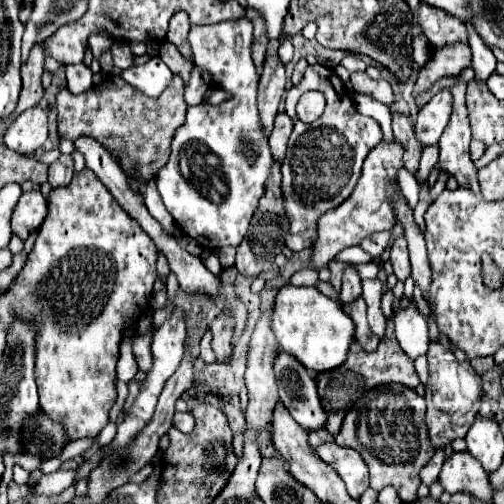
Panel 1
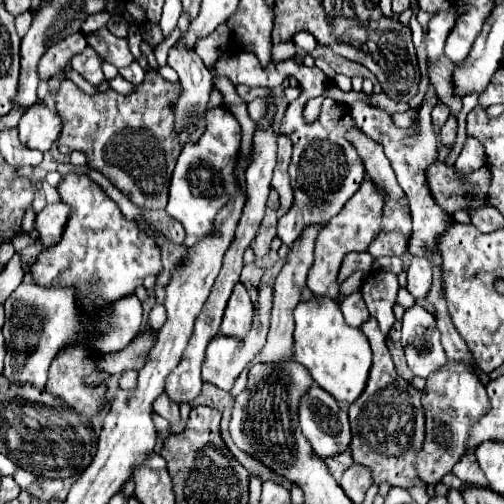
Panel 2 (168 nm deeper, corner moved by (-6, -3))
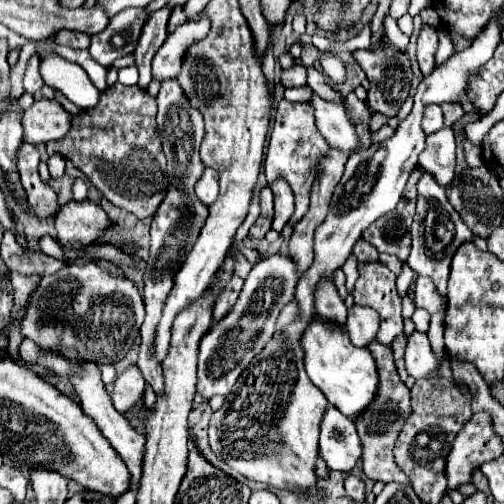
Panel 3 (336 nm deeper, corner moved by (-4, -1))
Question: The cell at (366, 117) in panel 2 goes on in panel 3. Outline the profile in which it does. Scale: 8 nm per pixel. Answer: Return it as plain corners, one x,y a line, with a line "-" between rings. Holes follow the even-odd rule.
425,172
421,176
417,188
419,188
417,212
415,212
413,226
411,226
413,248
411,248
411,256
409,256
407,264
415,274
429,274
429,278
435,282
437,290
447,290
447,278
449,278
449,266
451,266
453,252
457,252
457,248
461,244
473,242
473,232
463,224
459,214
449,204
445,190
435,182
435,178
431,174

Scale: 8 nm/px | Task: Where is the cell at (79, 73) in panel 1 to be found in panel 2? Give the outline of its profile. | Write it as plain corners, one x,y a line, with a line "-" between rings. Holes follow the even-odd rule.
87,46
81,54
77,54
77,56
71,60
71,68
73,68
75,72
79,72
87,82
91,82
91,84
95,84
95,86
99,86
99,84
105,80
103,72
101,72
101,64
103,64
101,56
99,56
91,46

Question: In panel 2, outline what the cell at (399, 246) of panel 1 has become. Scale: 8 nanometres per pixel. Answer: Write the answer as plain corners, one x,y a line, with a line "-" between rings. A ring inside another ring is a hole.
413,258
407,268
407,290
419,300
431,286
431,266
423,258

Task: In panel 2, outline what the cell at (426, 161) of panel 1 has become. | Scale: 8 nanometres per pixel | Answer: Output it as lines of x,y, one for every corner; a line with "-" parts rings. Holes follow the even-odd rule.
451,116
447,124
439,130
439,142
443,142
445,146
451,146
455,142
455,134
457,134
457,120
455,116

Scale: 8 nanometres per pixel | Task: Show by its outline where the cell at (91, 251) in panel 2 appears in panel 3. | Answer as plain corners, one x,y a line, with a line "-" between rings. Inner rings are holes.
53,154
49,160
47,160
47,166
49,166
49,172
53,178
59,178
65,174
65,158
61,154

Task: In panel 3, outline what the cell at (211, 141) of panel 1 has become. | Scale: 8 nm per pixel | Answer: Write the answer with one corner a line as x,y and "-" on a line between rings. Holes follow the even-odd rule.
205,168
205,172
203,172
203,176
201,176
201,180
197,182
197,186
195,186
195,194
199,196
199,200
203,202
203,204
213,204
215,202
215,198
217,198
217,194
219,194
219,180
217,180
219,176
217,176
217,172
213,170
213,168

